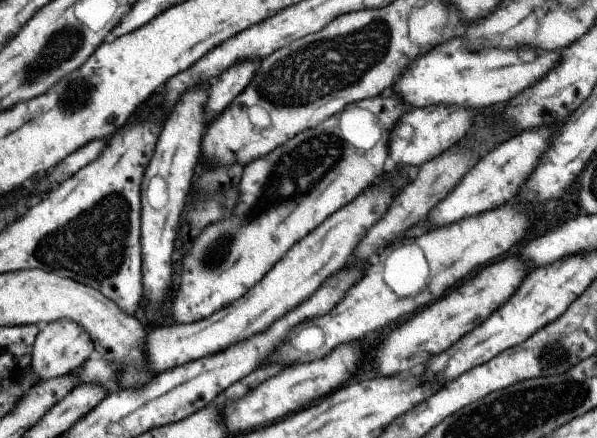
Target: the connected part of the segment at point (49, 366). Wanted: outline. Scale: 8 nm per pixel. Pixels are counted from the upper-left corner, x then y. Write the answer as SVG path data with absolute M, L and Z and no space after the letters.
M67 319L56 320L39 329L32 344L29 370L41 381L65 376L79 368L93 353L93 343L83 327Z

